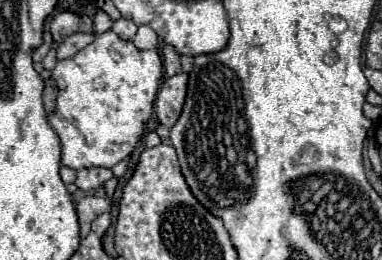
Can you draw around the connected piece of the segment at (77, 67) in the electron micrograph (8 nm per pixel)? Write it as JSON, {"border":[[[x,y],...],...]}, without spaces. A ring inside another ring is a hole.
{"border":[[[113,31],[97,35],[93,43],[81,49],[75,57],[57,61],[53,69],[53,79],[59,87],[57,107],[49,115],[49,123],[61,139],[61,163],[71,169],[83,167],[107,167],[111,169],[119,161],[127,159],[131,151],[137,147],[147,121],[153,115],[153,103],[163,81],[163,63],[159,53],[141,51],[133,45],[133,41],[119,39]]]}

